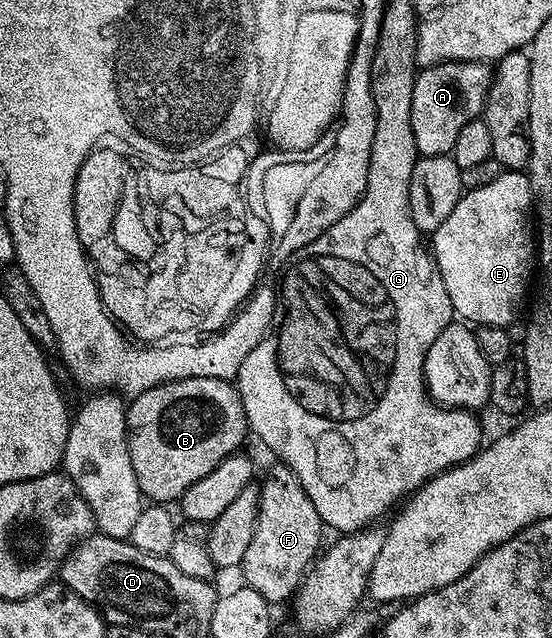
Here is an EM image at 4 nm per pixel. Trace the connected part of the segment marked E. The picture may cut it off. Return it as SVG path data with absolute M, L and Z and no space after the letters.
M503 171L493 183L465 190L452 215L432 235L440 279L444 279L448 299L452 299L455 314L463 322L478 327L513 326L526 301L530 276L536 273L533 204L529 176L522 171Z

